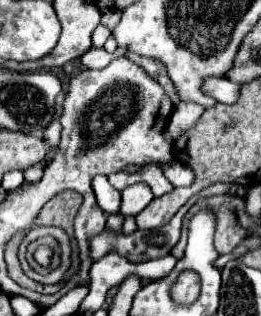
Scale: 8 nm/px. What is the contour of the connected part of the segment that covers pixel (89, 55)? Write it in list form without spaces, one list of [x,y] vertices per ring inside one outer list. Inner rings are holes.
[[[118,47],[114,53],[108,53],[108,51],[104,51],[104,49],[90,49],[90,51],[86,51],[82,57],[80,57],[80,63],[84,65],[84,69],[100,69],[102,65],[108,65],[112,59],[116,59],[116,57],[120,57],[120,55],[124,55],[126,53],[126,49],[122,49],[122,47]]]

